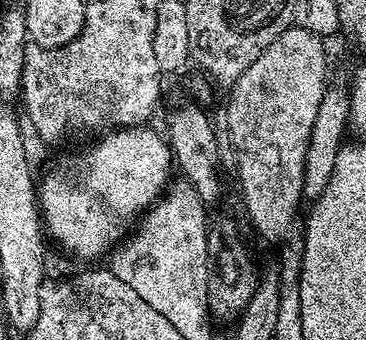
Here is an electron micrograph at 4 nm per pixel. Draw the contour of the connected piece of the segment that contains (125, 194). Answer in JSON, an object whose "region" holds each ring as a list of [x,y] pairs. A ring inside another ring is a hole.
{"region":[[[148,129],[105,133],[73,164],[72,174],[68,170],[52,170],[44,183],[39,183],[38,205],[46,219],[47,233],[51,241],[53,238],[60,242],[66,253],[76,258],[102,257],[112,240],[112,218],[122,222],[131,214],[139,215],[165,193],[168,173],[174,170],[174,155],[171,145]],[[87,167],[88,178],[82,174]]]}

